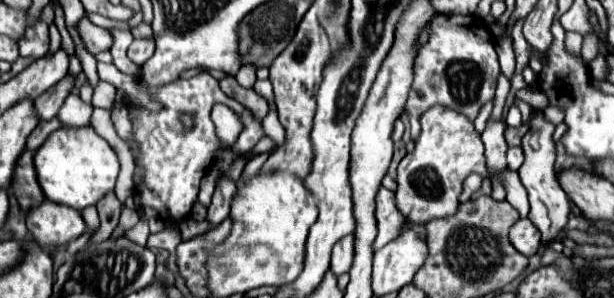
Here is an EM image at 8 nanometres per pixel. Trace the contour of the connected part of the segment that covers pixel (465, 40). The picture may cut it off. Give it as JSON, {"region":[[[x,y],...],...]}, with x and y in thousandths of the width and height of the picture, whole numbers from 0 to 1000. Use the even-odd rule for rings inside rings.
{"region":[[[710,54],[700,74],[697,141],[684,161],[674,282],[661,349],[661,376],[668,383],[671,470],[684,456],[684,389],[710,349],[743,369],[772,409],[782,362],[805,329],[811,255],[814,215],[805,168],[805,128],[788,74],[769,54]]]}

